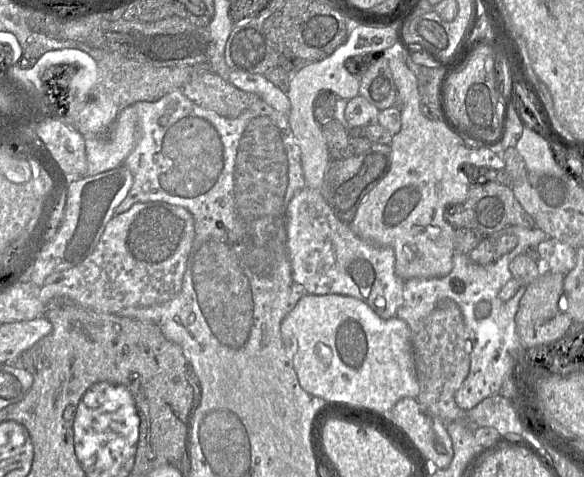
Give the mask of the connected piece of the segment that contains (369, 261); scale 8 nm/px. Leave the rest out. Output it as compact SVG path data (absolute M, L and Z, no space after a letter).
M304 187L286 211L286 248L292 276L309 294L340 294L365 302L379 317L390 319L403 304L404 281L395 273L395 253L358 237L340 221L320 189Z

